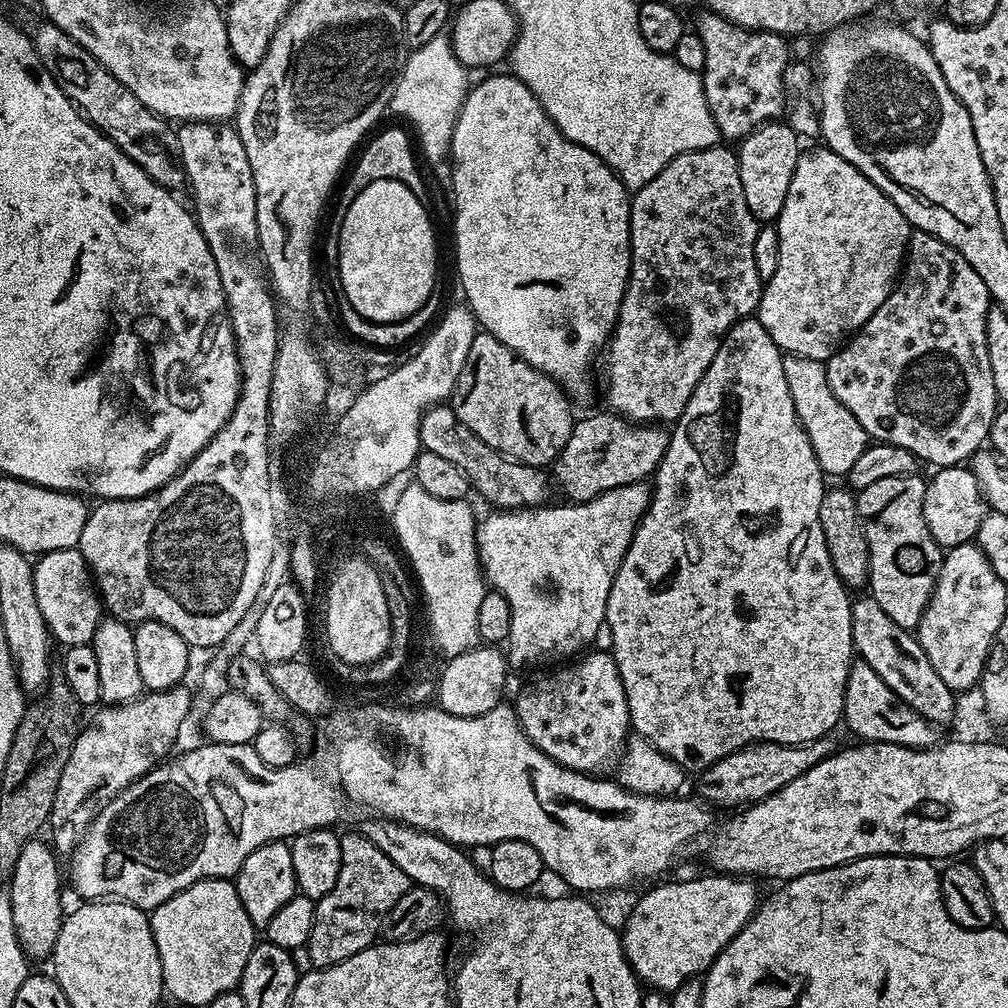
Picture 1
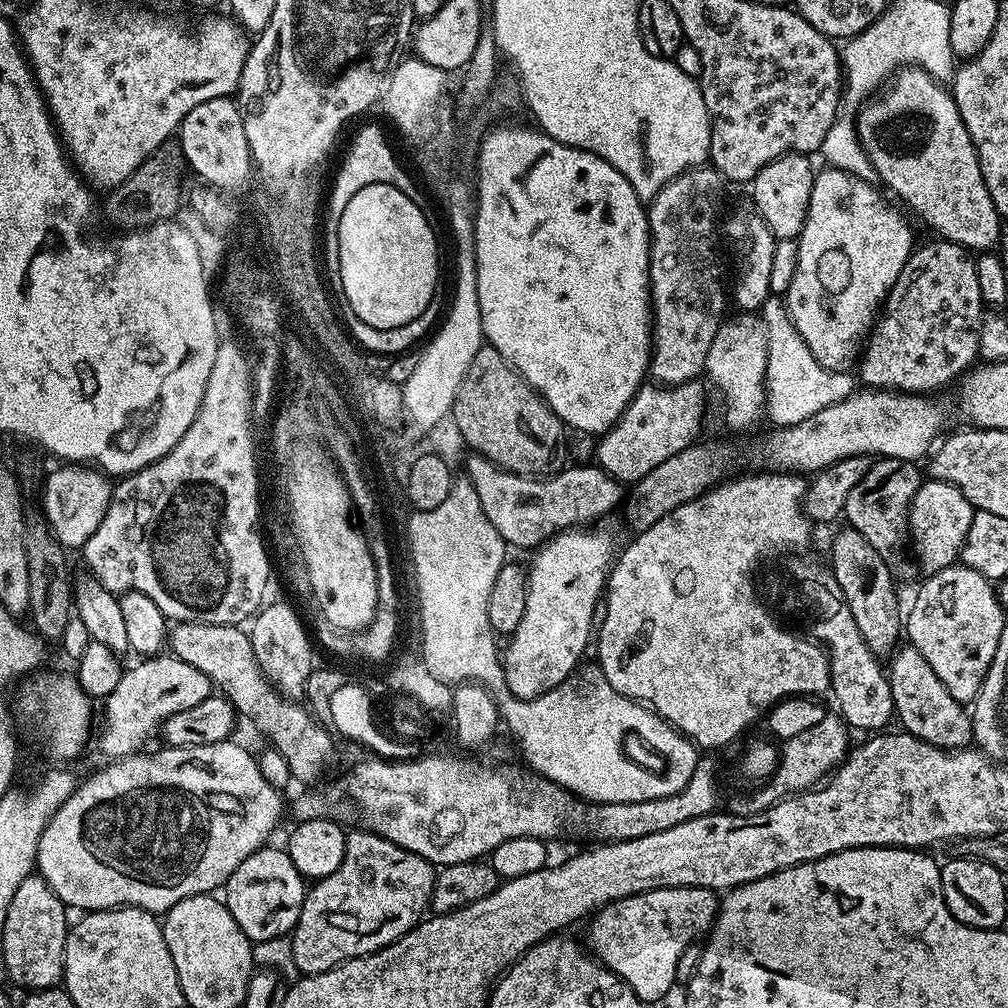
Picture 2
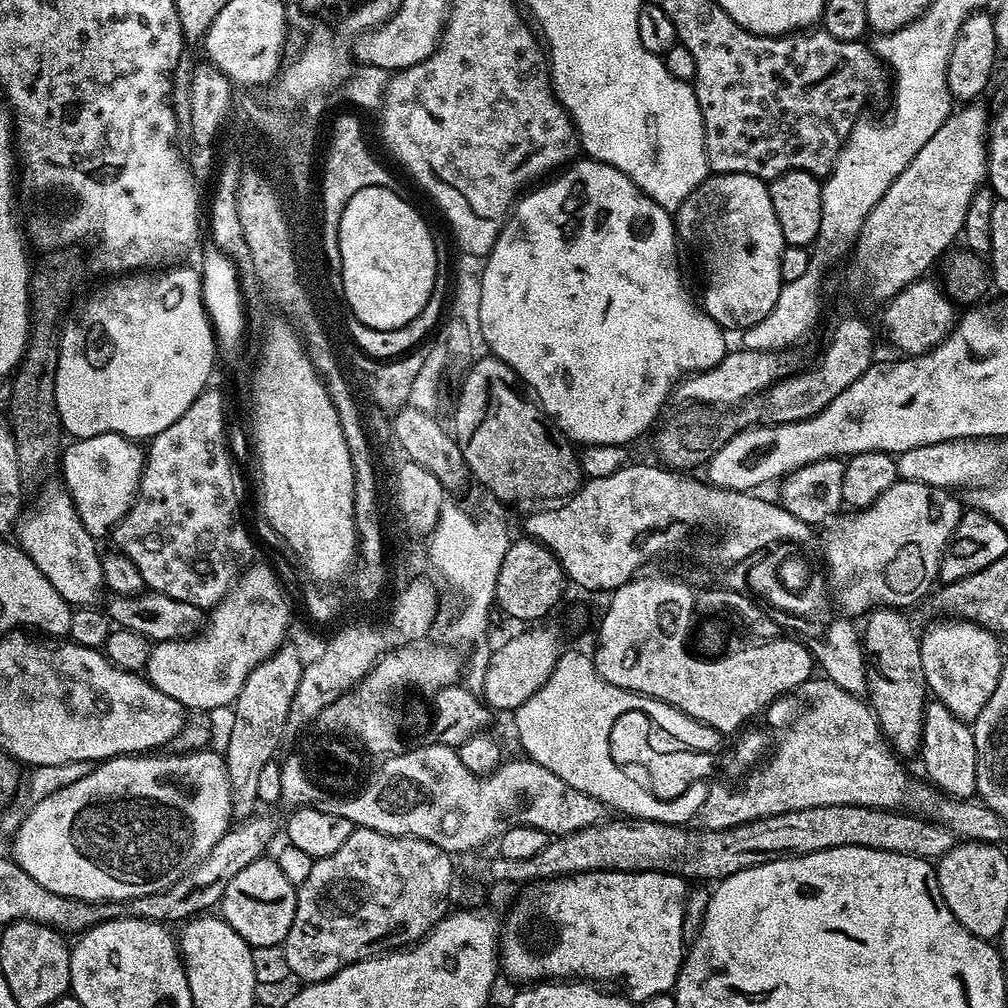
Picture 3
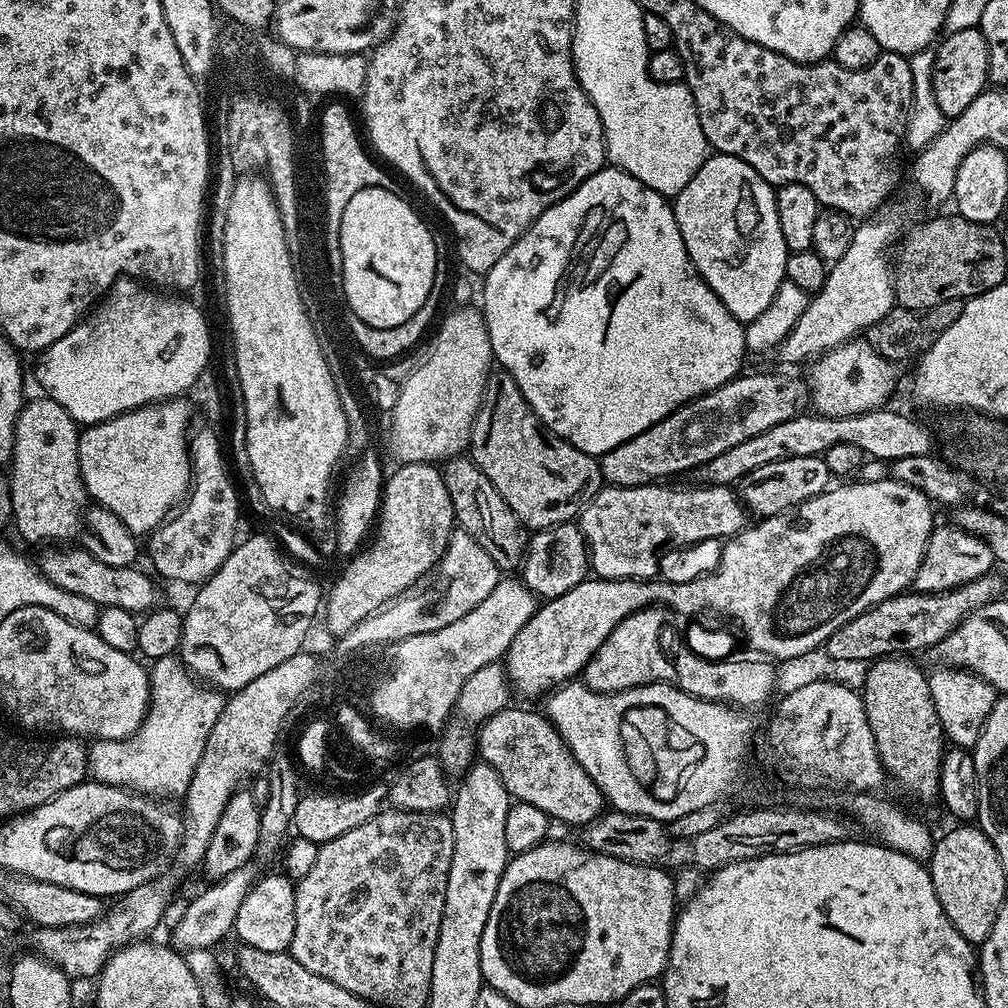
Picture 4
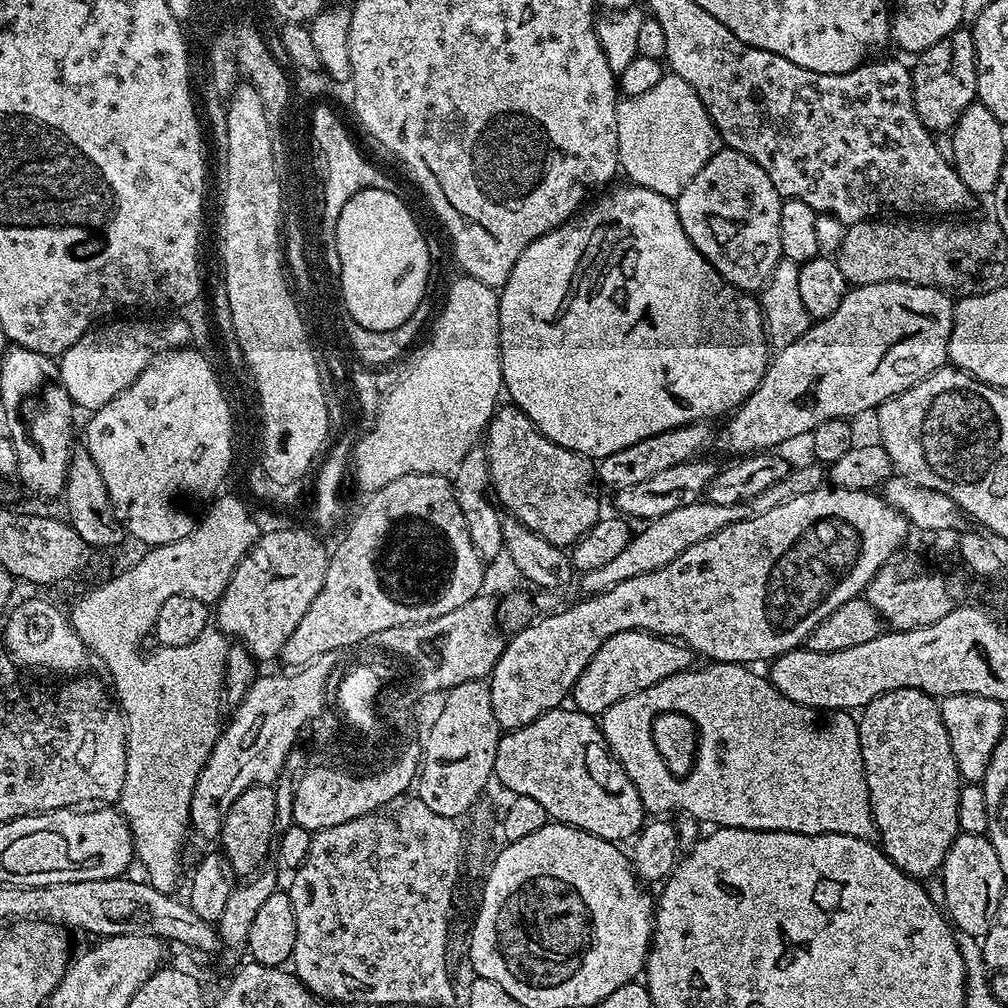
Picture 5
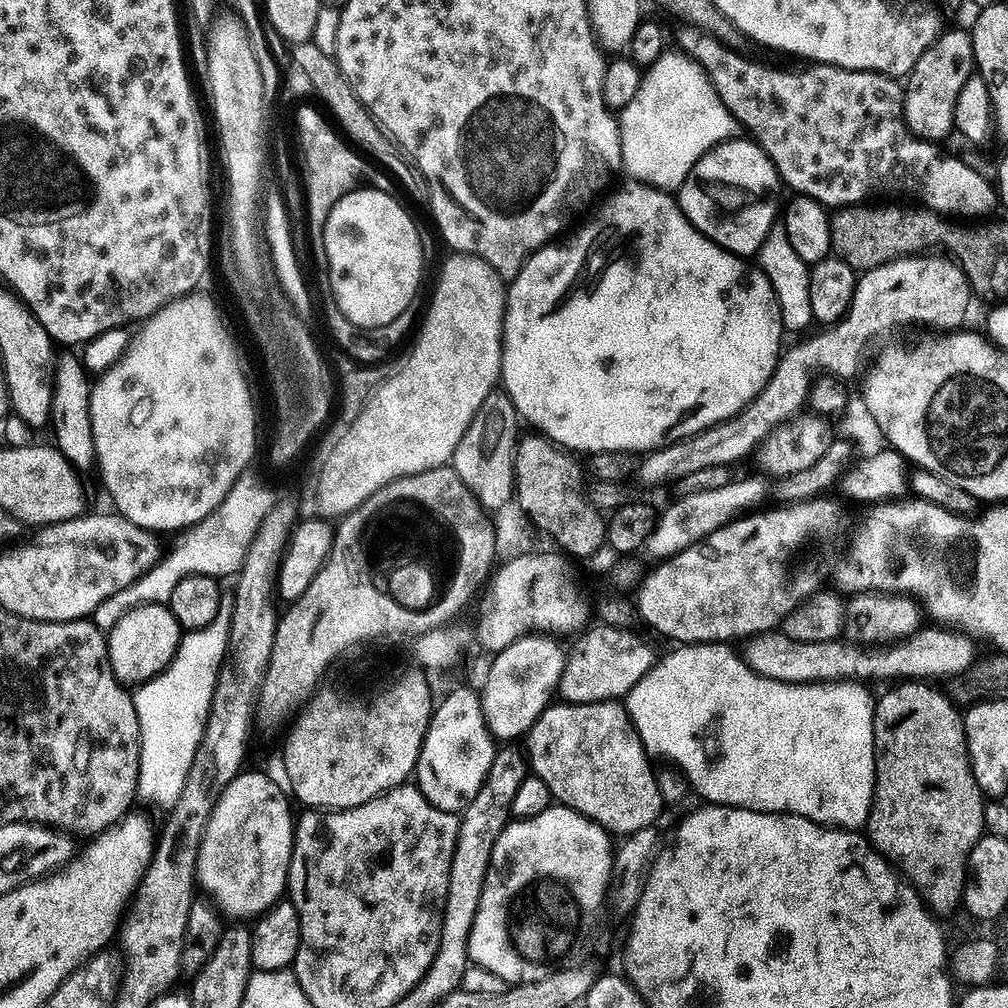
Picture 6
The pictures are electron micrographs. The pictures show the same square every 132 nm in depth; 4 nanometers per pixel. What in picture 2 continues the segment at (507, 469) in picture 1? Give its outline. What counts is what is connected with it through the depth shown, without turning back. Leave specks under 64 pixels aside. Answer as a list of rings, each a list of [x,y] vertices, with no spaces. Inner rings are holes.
[[[475,454],[468,457],[466,479],[478,490],[478,502],[482,502],[482,514],[490,518],[490,526],[498,530],[505,545],[535,550],[546,540],[552,539],[558,532],[570,528],[592,526],[603,516],[619,509],[622,504],[622,485],[620,481],[601,471],[591,463],[579,466],[565,466],[550,476],[537,478],[519,476],[516,472],[507,472],[490,462],[484,456]]]

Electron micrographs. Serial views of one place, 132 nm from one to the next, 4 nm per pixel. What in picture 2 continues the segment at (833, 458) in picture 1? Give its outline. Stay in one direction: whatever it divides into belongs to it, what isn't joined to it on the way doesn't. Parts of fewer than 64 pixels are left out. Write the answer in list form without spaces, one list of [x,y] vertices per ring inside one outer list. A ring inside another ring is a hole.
[[[769,295],[762,309],[762,319],[764,332],[768,336],[764,375],[766,416],[773,420],[771,423],[775,427],[789,428],[798,422],[806,422],[806,418],[814,418],[814,414],[842,402],[854,391],[851,371],[845,370],[837,376],[829,368],[822,367],[819,355],[796,329],[797,321],[789,316],[785,301],[781,297]],[[836,380],[840,380],[840,384],[836,384]]]

